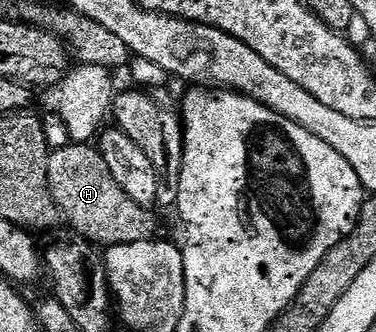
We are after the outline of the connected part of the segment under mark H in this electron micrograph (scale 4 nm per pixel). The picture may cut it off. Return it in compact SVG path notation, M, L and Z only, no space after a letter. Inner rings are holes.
M71 144L53 151L48 160L48 184L50 185L50 191L54 197L54 202L58 205L58 213L67 222L72 229L75 230L75 235L81 236L85 241L93 244L98 248L107 248L114 245L122 244L136 244L137 241L148 241L153 239L159 232L158 230L158 218L153 213L153 209L136 204L136 200L132 200L132 196L128 196L128 192L124 192L124 188L120 188L120 184L116 184L116 180L112 180L112 172L108 172L108 164L104 164L104 156L99 152L97 145L94 144Z

